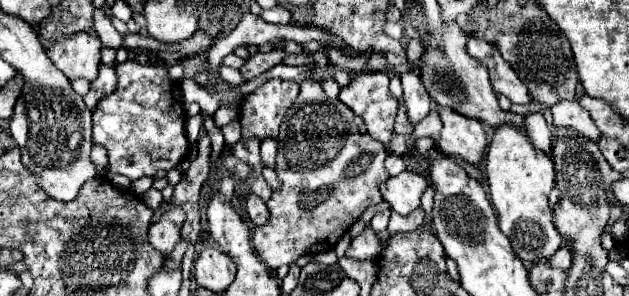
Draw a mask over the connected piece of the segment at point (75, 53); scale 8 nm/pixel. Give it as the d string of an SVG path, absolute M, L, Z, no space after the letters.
M80 32L80 36L68 36L52 42L46 54L66 78L86 78L92 82L98 76L100 48L102 42L96 34Z

